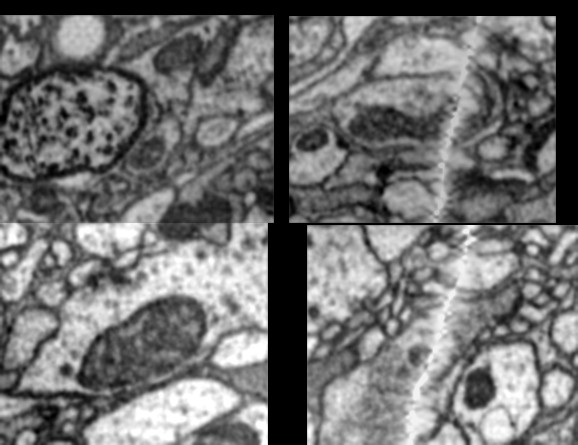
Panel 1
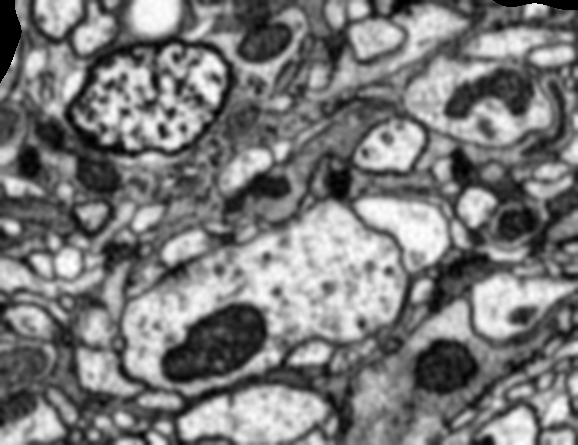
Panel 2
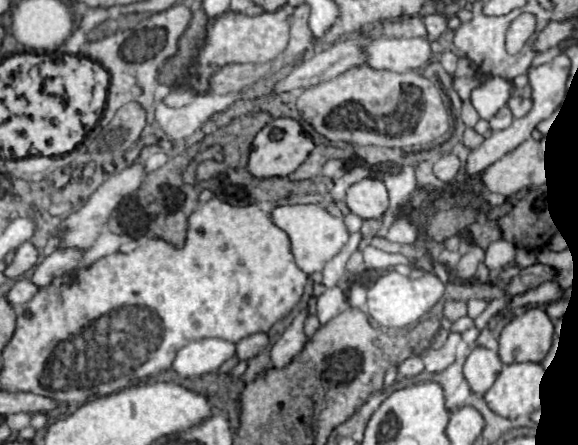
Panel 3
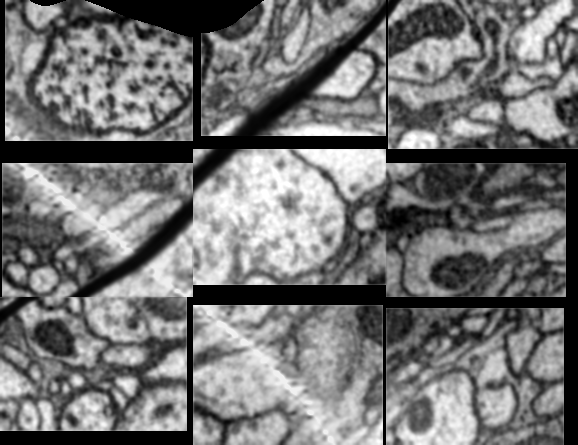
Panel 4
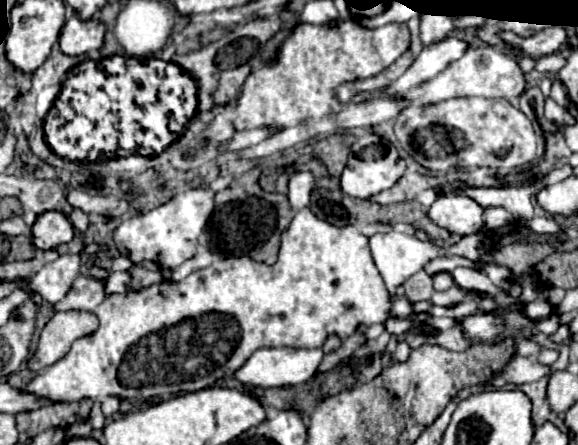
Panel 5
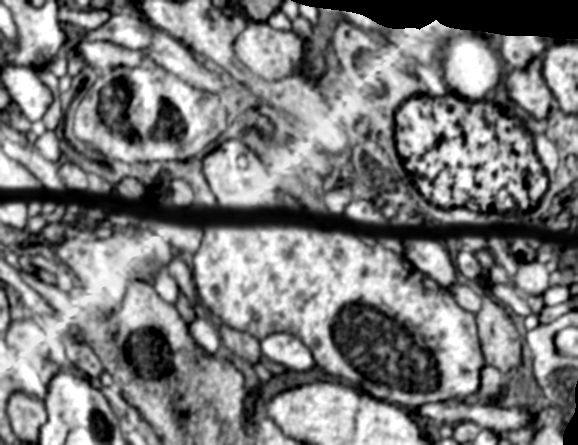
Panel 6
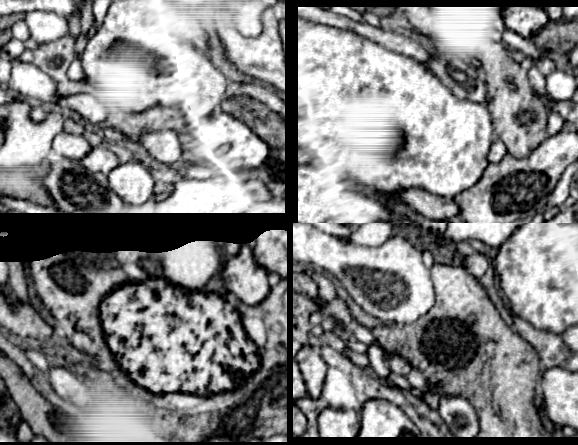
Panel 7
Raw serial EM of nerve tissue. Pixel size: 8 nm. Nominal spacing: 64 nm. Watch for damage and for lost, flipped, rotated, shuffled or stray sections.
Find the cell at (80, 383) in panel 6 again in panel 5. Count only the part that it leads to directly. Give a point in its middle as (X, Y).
(494, 429)

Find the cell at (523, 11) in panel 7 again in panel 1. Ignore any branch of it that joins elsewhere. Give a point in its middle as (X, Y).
(6, 232)

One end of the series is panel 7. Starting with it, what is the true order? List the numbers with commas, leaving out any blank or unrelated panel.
7, 4, 2, 6, 3, 1, 5

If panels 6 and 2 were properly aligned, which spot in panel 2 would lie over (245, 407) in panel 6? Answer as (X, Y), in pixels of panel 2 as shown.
(344, 411)

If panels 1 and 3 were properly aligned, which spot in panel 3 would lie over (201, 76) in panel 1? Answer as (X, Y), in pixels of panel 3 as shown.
(160, 68)

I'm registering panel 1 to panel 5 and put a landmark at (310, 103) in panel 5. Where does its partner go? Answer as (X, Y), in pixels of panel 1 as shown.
(252, 101)

